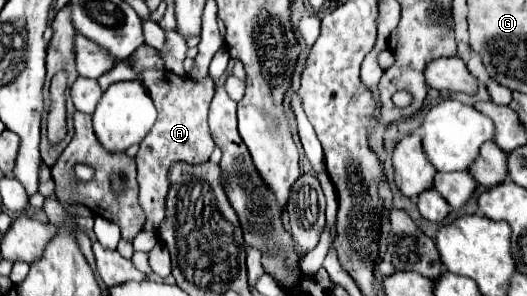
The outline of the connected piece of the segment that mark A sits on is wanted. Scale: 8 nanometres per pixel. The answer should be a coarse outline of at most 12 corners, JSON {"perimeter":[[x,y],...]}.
{"perimeter":[[145,71],[157,121],[137,151],[145,231],[165,219],[167,173],[215,147],[213,81]]}

